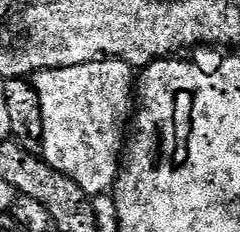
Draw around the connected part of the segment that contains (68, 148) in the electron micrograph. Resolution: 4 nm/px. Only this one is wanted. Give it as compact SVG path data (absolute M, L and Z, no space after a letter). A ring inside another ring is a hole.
M106 58L100 62L88 62L87 64L79 64L75 68L59 68L58 70L43 70L36 75L35 85L39 92L39 104L43 108L43 144L41 145L43 157L47 164L51 164L51 168L55 168L59 172L63 172L71 180L75 180L75 184L79 184L79 188L83 188L83 192L90 196L99 194L109 194L114 189L117 181L117 175L123 166L123 151L127 146L127 134L125 138L125 129L130 129L131 115L135 110L135 70L126 62L120 62L114 58Z

